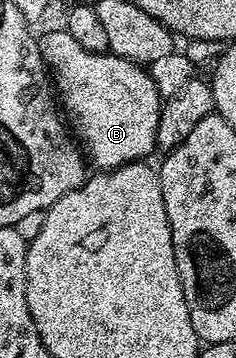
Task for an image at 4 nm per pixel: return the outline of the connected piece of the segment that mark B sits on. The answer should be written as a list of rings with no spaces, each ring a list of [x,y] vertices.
[[[64,28],[41,33],[38,41],[59,105],[87,161],[91,165],[93,162],[97,171],[107,172],[147,159],[147,154],[156,150],[162,101],[151,73],[143,65],[122,56],[86,52]]]

